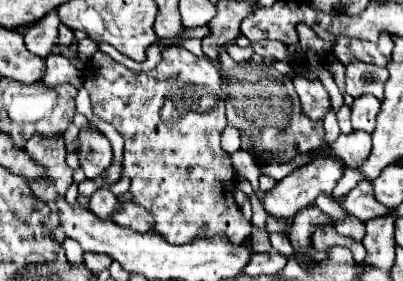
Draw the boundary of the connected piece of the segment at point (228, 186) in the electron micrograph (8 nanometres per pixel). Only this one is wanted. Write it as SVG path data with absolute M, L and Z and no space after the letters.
M169 46L169 48L165 48L163 54L161 54L161 58L163 58L161 62L165 62L167 70L175 74L173 78L159 78L159 76L157 76L157 70L151 70L151 72L133 72L133 70L125 68L123 64L119 64L119 62L115 62L115 60L107 60L107 58L109 58L107 54L97 52L97 54L87 62L87 66L85 66L85 70L83 70L83 74L85 74L83 86L87 88L87 92L89 92L89 96L91 96L93 114L99 116L101 120L109 122L111 126L115 126L115 130L117 130L117 132L123 136L123 140L125 140L123 162L121 162L121 178L129 178L129 180L131 180L129 192L133 194L133 202L139 204L139 206L143 206L147 212L151 212L151 214L155 216L155 232L159 232L169 244L189 244L189 242L193 242L195 238L213 238L213 236L217 236L217 234L227 236L229 242L235 244L235 246L241 244L243 238L251 234L251 224L243 218L241 210L237 208L237 204L235 204L235 200L233 200L233 192L235 192L235 168L233 168L233 164L231 164L231 154L225 152L225 150L221 148L221 142L219 142L221 132L223 132L223 128L227 126L227 118L225 118L225 98L227 98L227 96L225 96L225 92L223 92L223 78L221 78L221 74L219 74L219 68L215 68L213 62L207 60L207 58L197 58L197 56L193 56L193 54L191 54L189 50L185 50L183 46Z

